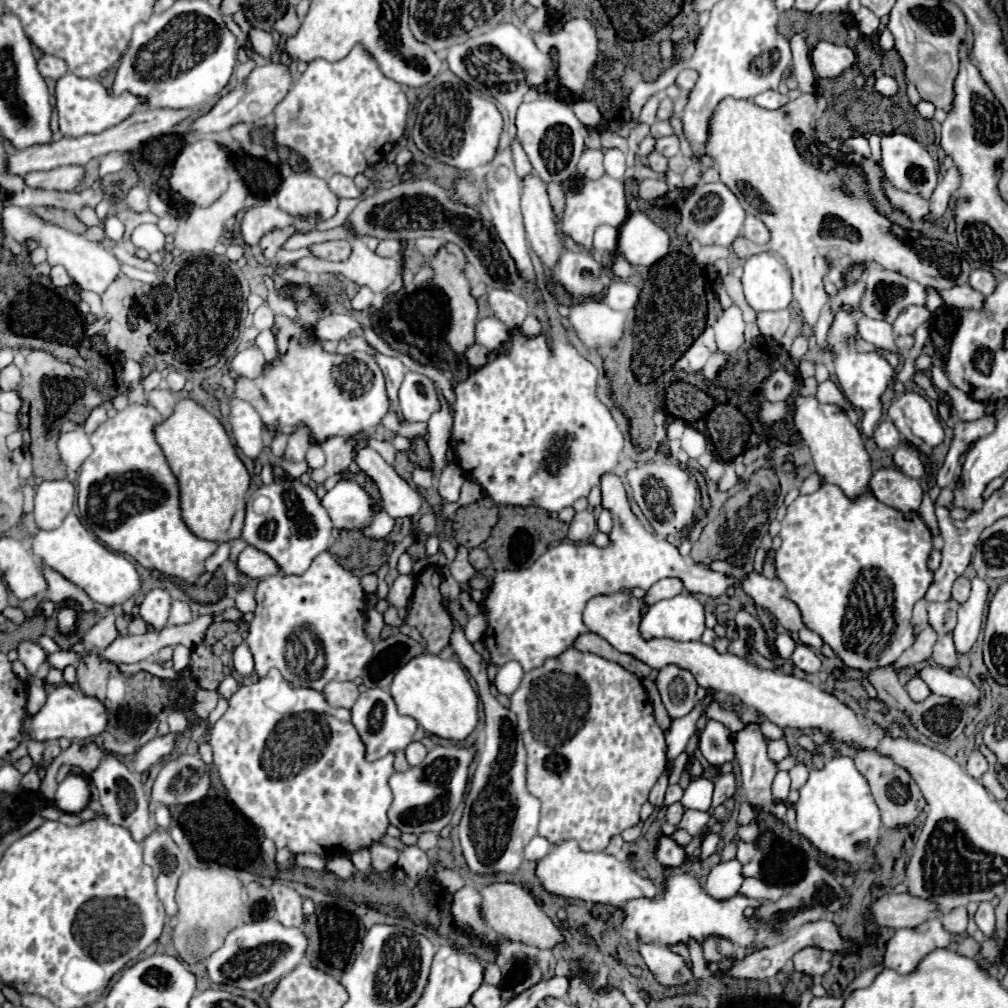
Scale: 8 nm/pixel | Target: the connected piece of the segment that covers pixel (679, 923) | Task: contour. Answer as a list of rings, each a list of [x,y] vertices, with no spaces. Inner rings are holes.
[[[675,874],[667,878],[665,884],[661,884],[661,896],[655,900],[633,900],[627,904],[625,920],[621,926],[625,930],[633,930],[637,934],[639,942],[659,942],[659,944],[675,944],[675,942],[687,942],[689,938],[695,938],[701,942],[709,934],[717,934],[723,938],[729,938],[741,946],[749,946],[755,940],[755,920],[745,920],[743,910],[747,906],[759,906],[757,900],[749,900],[743,896],[733,896],[729,900],[713,900],[699,882],[689,874]]]

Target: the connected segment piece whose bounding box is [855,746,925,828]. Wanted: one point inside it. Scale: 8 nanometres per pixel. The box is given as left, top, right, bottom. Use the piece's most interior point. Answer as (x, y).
(899, 799)

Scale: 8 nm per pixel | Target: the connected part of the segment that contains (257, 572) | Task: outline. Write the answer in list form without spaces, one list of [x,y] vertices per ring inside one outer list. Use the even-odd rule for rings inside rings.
[[[247,546],[239,558],[237,558],[237,566],[243,574],[251,576],[251,578],[265,578],[265,576],[273,576],[273,574],[279,574],[279,564],[267,556],[265,552],[253,548],[253,546]]]

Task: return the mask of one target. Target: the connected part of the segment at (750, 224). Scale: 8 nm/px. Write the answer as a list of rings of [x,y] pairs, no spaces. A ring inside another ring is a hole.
[[[747,216],[745,218],[745,228],[743,228],[743,236],[749,238],[755,244],[767,244],[771,240],[769,228],[757,218],[757,216]]]

